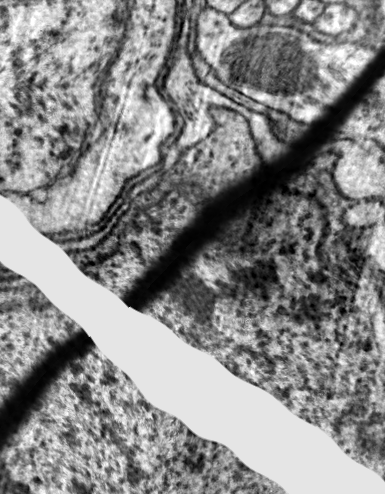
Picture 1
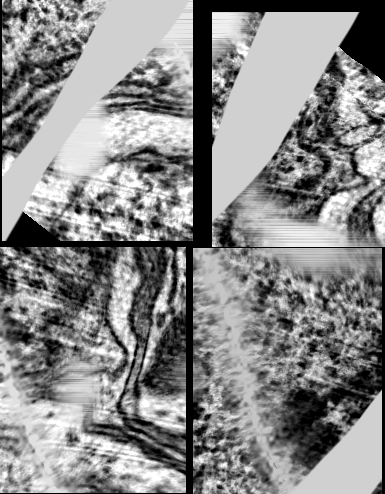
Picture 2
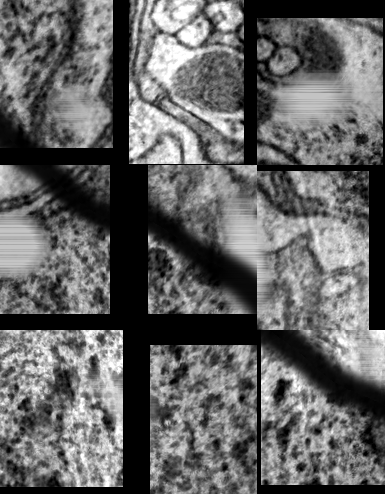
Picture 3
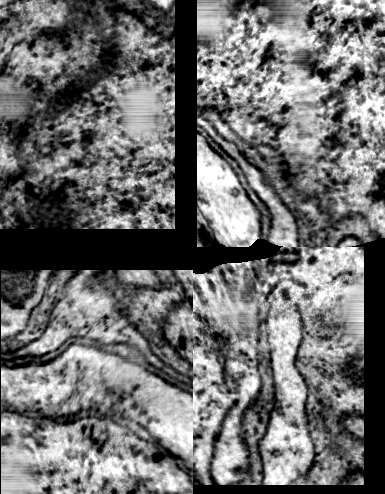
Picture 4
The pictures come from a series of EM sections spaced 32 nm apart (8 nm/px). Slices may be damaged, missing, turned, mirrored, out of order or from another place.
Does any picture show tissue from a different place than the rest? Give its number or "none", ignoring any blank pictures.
none

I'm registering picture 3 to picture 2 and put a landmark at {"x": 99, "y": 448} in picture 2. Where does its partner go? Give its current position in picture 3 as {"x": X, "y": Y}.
{"x": 93, "y": 67}

